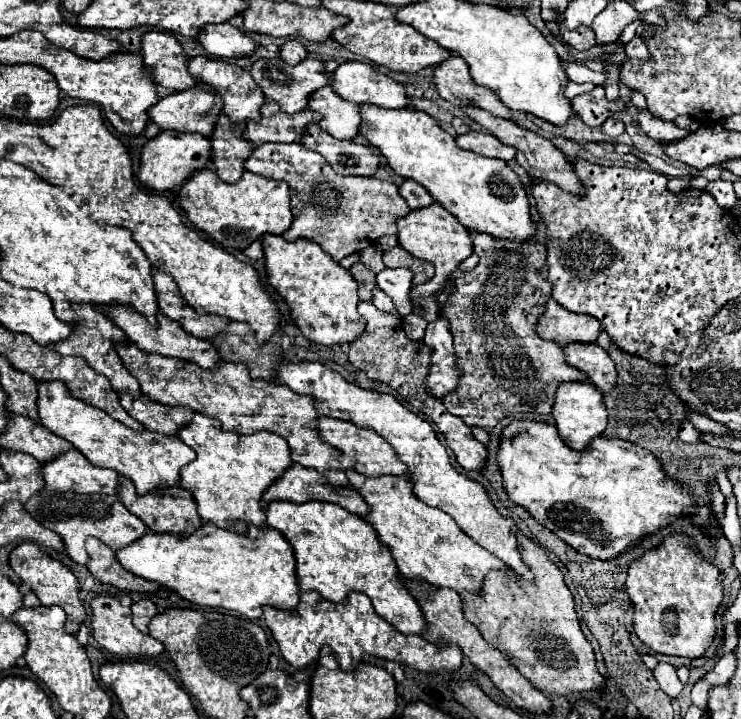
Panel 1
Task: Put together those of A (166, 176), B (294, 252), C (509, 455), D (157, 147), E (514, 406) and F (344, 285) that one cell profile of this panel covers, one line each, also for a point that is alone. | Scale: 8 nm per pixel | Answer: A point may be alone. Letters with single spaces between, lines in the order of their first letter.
A D
B F
C
E

